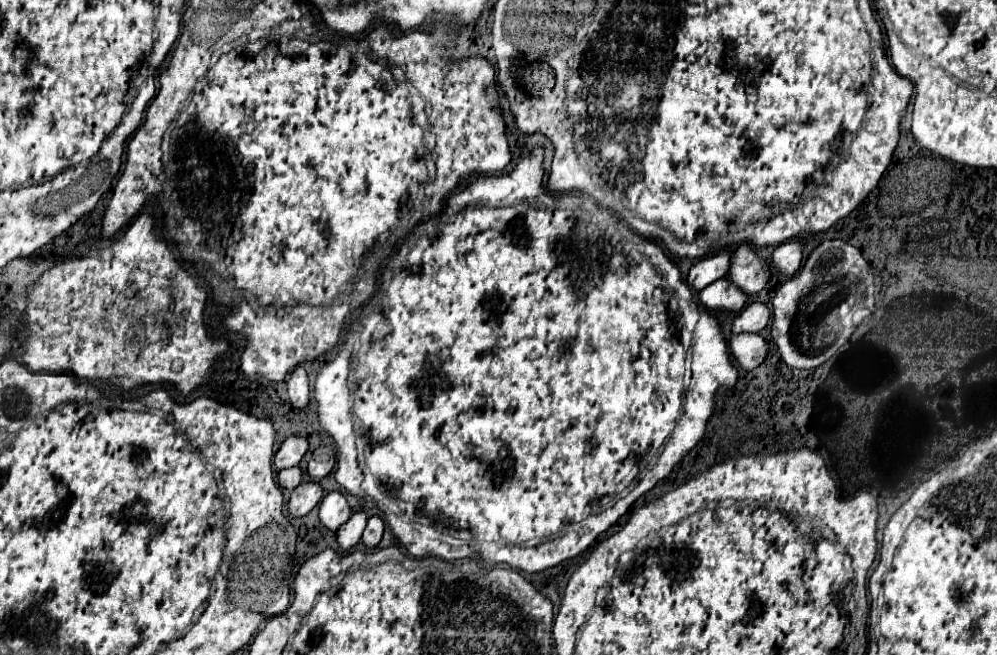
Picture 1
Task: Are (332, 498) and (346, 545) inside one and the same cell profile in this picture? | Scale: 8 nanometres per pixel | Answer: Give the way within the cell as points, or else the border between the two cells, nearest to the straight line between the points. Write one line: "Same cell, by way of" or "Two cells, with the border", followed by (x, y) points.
Two cells, with the border (336, 532), (339, 530), (339, 527), (341, 527), (341, 525), (344, 525), (351, 518), (351, 515), (353, 514)

